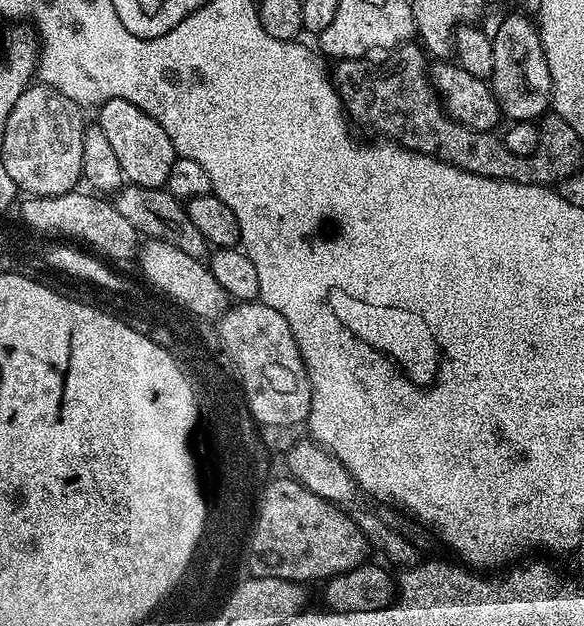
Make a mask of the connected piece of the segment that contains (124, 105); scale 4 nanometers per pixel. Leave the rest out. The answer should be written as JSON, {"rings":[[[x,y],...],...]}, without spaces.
{"rings":[[[111,98],[103,103],[98,107],[97,114],[99,130],[105,132],[117,161],[121,164],[124,179],[133,186],[166,187],[177,155],[169,136],[165,136],[165,128],[161,128],[161,124],[153,120],[153,116],[141,112],[137,104],[129,104],[129,100],[120,98]]]}

